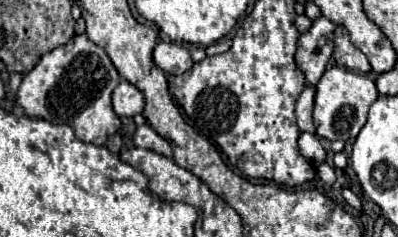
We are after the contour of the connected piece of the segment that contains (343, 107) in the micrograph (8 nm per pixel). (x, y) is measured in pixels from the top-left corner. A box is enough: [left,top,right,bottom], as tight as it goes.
[314,67,378,141]

